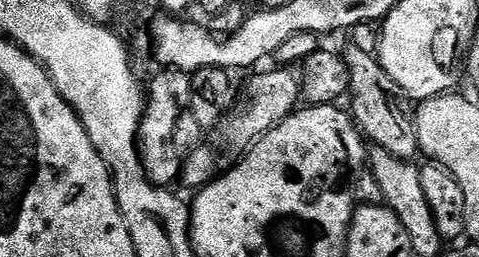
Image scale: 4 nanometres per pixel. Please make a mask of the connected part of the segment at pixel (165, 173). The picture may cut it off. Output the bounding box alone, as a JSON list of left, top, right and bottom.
[136,68,192,188]

